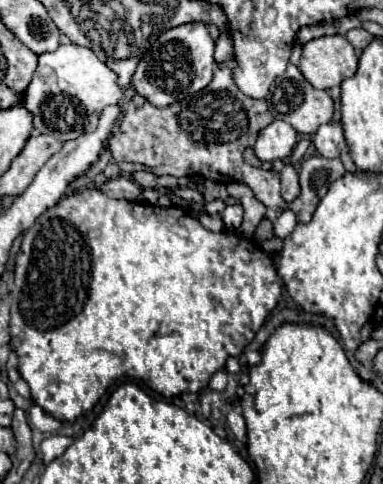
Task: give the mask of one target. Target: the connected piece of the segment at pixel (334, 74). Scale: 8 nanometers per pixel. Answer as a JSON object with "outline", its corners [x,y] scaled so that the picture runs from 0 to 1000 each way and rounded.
{"outline":[[[893,72],[830,76],[789,97],[778,143],[825,184],[867,184],[935,143],[924,97]]]}

